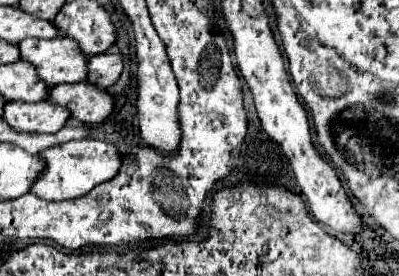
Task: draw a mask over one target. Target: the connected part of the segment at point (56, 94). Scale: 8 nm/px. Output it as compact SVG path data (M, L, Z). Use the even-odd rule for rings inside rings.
M85 80L49 88L47 100L51 104L69 108L71 118L75 118L83 124L89 124L89 126L103 122L113 110L113 98L105 90L93 86Z

